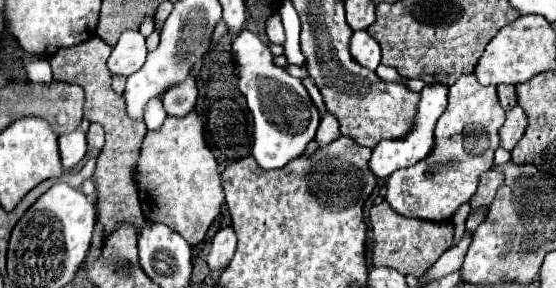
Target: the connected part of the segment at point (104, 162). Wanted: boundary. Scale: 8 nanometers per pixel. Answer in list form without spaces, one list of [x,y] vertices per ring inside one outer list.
[[[93,36],[77,46],[57,50],[53,58],[49,56],[49,64],[53,68],[53,80],[79,84],[85,90],[85,118],[105,128],[105,146],[97,156],[97,168],[93,174],[95,188],[97,188],[97,196],[95,196],[97,222],[103,228],[103,240],[107,234],[113,234],[113,230],[117,230],[117,226],[121,226],[123,222],[133,222],[137,234],[141,234],[141,230],[147,224],[139,206],[139,194],[133,180],[135,162],[139,158],[139,146],[145,138],[147,128],[145,122],[131,120],[127,116],[125,98],[111,88],[111,72],[107,68],[107,58],[111,50],[113,48],[105,44],[99,36]]]

